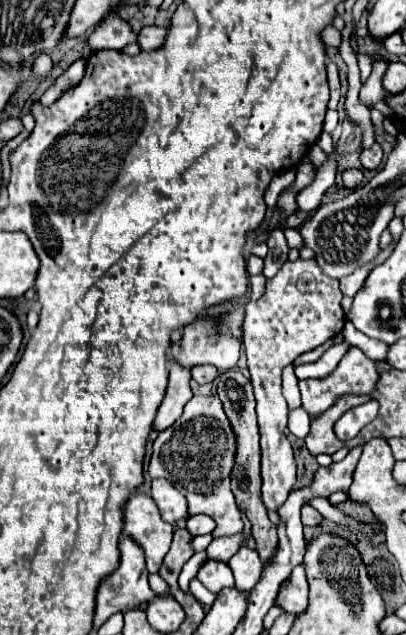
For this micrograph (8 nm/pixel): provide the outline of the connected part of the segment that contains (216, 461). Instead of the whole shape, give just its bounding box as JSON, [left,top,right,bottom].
[148,395,244,537]

